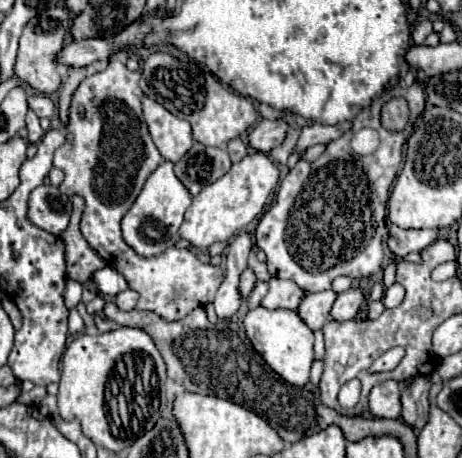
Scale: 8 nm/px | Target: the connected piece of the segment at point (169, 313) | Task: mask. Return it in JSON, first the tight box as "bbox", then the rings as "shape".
{"bbox":[54,58,222,320],"shape":[[[112,58],[106,70],[84,78],[72,94],[64,132],[66,142],[54,152],[54,166],[66,174],[60,192],[84,198],[82,236],[140,294],[136,308],[156,312],[164,320],[180,320],[186,312],[210,304],[222,284],[222,268],[202,264],[190,250],[178,248],[166,248],[162,254],[150,258],[138,256],[120,232],[120,220],[138,198],[146,178],[164,162],[142,114],[138,72],[128,70],[122,60]]]}

